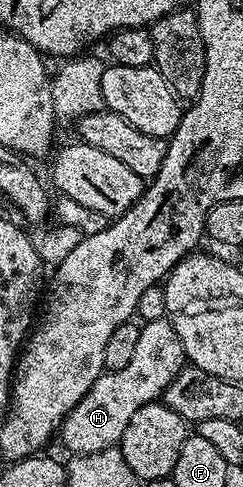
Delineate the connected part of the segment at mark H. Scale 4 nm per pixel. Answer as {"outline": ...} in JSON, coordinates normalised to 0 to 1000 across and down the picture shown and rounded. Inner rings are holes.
{"outline":[[[687,653],[593,663],[568,684],[568,708],[551,735],[506,758],[432,762],[370,791],[354,815],[288,840],[288,848],[247,873],[239,901],[300,936],[366,934],[432,926],[444,918],[481,916],[519,881],[535,873],[535,856],[584,832],[646,825],[679,799],[733,774],[733,766],[765,749],[749,700],[733,700],[733,684],[716,684]]]}

